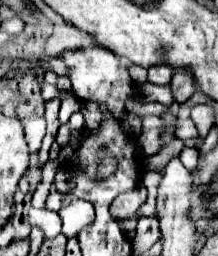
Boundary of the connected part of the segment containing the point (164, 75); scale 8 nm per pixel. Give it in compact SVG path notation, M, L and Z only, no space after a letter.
M157 66L157 68L149 68L147 72L147 80L151 84L169 84L173 76L173 70L169 66Z

